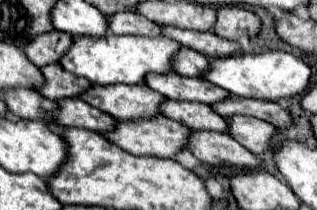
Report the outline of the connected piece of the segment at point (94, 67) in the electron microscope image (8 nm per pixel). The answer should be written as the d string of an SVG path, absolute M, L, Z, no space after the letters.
M107 32L105 38L93 40L89 36L79 36L73 42L73 48L59 60L59 64L75 74L83 76L93 84L111 86L111 84L145 84L149 74L169 74L173 72L173 56L181 50L181 44L167 36L145 38L145 36L113 36Z

